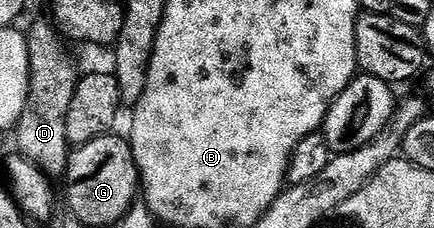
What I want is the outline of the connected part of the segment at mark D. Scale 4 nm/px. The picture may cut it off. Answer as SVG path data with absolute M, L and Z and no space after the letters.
M52 20L37 21L27 30L29 45L29 94L23 115L17 121L17 145L20 156L26 157L51 179L61 179L69 168L71 146L67 139L67 111L75 99L79 80L77 65L69 54L66 38L57 32Z

